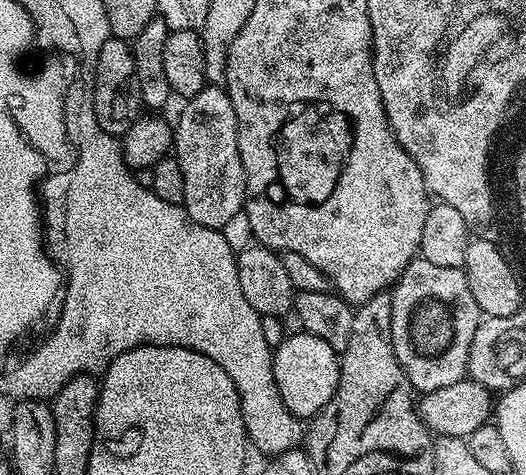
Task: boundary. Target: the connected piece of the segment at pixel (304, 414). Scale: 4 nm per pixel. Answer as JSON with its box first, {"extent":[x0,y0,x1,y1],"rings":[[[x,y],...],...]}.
{"extent":[273,330,341,418],"rings":[[[297,330],[297,333],[286,335],[285,341],[273,349],[273,369],[275,370],[275,386],[279,386],[279,398],[283,398],[283,406],[291,410],[298,418],[312,418],[331,402],[331,394],[335,394],[335,386],[339,386],[341,361],[339,353],[323,338],[311,335],[310,332]]]}

